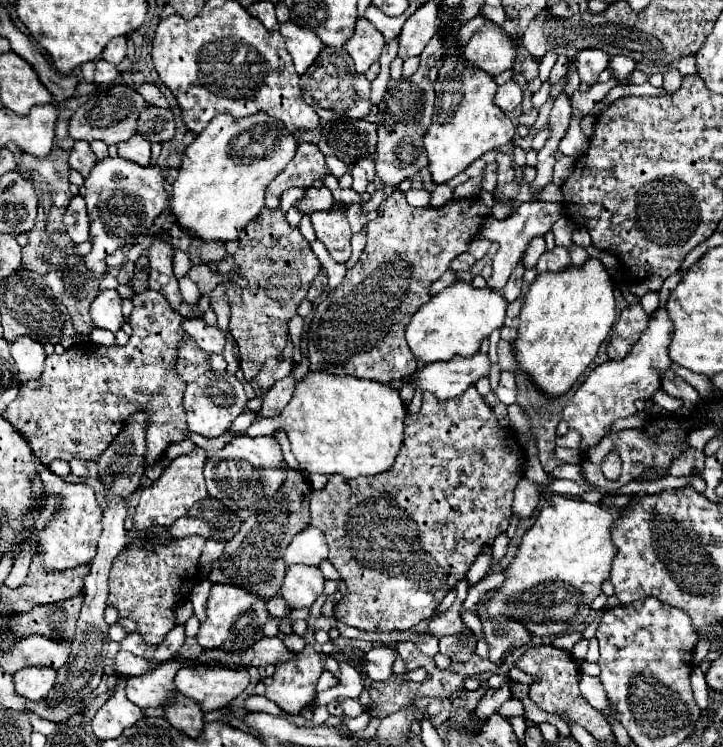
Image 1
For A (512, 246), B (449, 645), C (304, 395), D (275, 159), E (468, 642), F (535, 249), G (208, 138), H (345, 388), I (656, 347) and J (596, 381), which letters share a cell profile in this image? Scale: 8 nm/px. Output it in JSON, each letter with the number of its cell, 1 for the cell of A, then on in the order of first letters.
{"A":1,"B":2,"C":3,"D":4,"E":2,"F":5,"G":4,"H":3,"I":6,"J":6}

